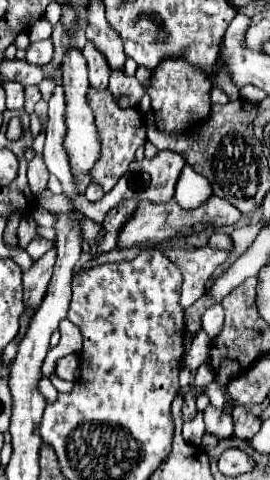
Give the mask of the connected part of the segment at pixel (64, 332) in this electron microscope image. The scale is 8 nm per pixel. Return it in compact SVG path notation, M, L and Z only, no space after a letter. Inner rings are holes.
M62 320L60 322L60 342L52 352L48 352L44 366L42 366L44 376L50 378L54 374L56 362L64 356L70 356L70 354L76 354L76 356L82 354L82 334L78 332L78 328L70 320Z

